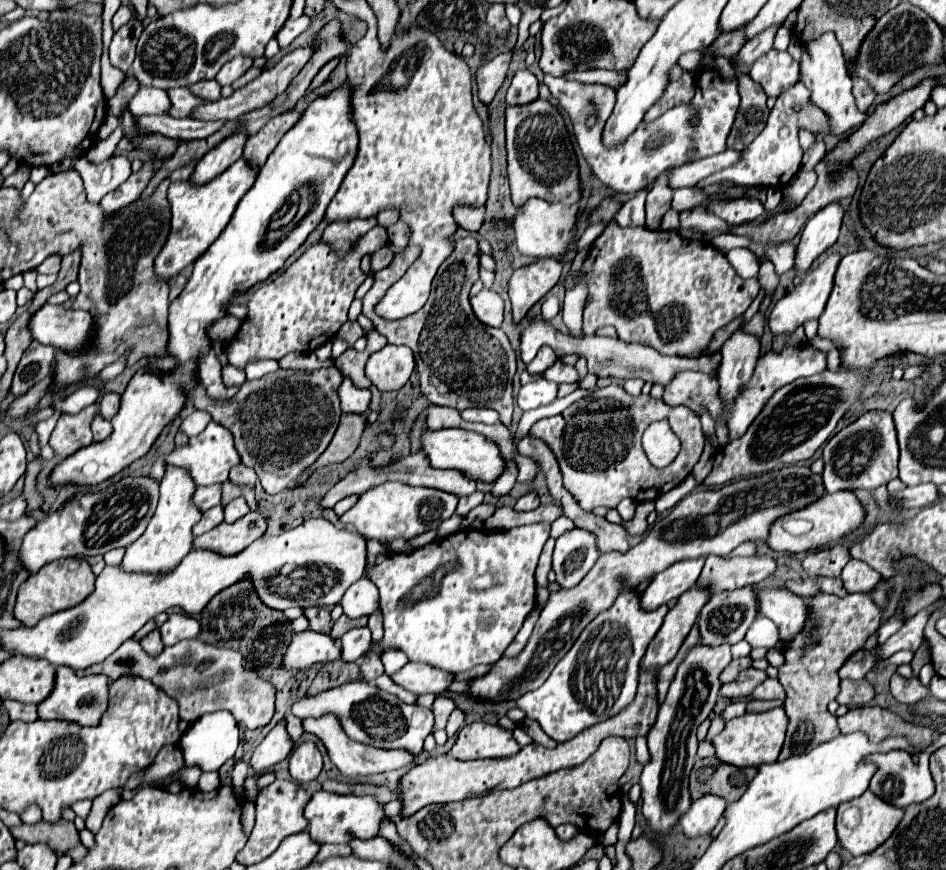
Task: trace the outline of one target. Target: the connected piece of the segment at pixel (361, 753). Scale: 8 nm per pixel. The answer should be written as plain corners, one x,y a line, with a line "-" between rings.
321,716
321,718
305,718
303,720
303,728
305,732
313,732
327,748
327,754
331,758
331,762
339,768
339,772
347,778
357,778
357,776
371,776
371,774
381,774
387,770
397,770
397,768
405,768
415,764
415,760
419,756
413,756
411,752
405,750
383,750
383,748
373,748
373,746
365,746
359,742
353,742
339,726
335,716

